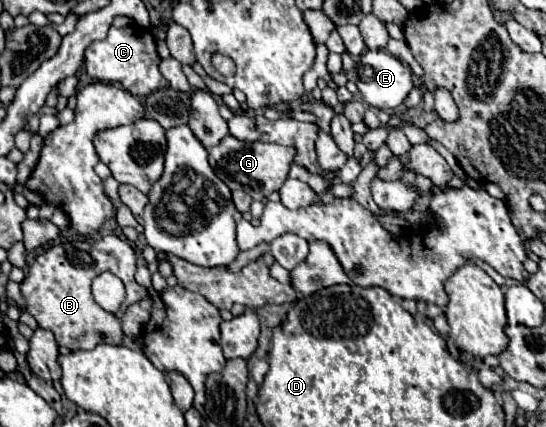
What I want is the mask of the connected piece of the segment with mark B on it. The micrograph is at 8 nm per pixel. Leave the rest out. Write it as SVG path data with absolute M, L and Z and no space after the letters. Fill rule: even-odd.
M108 235L96 243L62 243L50 247L46 253L38 255L30 265L26 279L20 283L22 297L26 301L26 311L38 321L42 329L54 333L56 343L68 347L70 351L94 349L104 339L112 345L120 345L122 333L122 315L124 311L144 299L148 291L134 279L136 273L136 251L116 235ZM104 271L114 273L126 285L126 299L118 313L106 313L90 293L92 279Z

